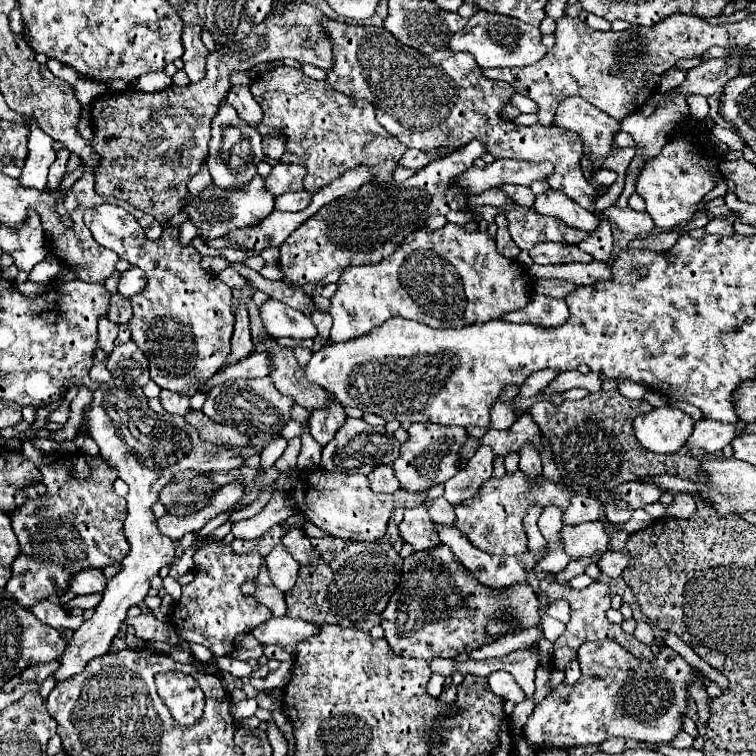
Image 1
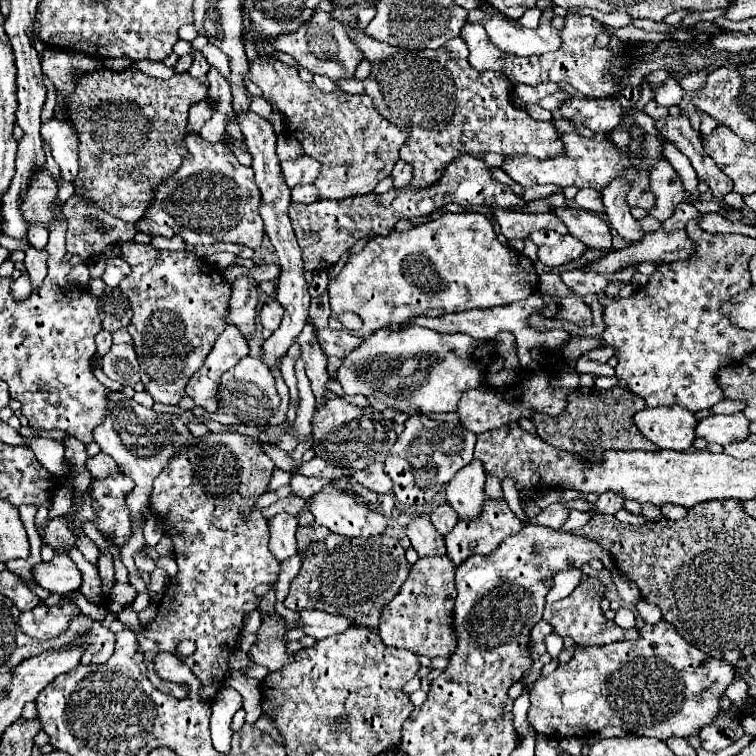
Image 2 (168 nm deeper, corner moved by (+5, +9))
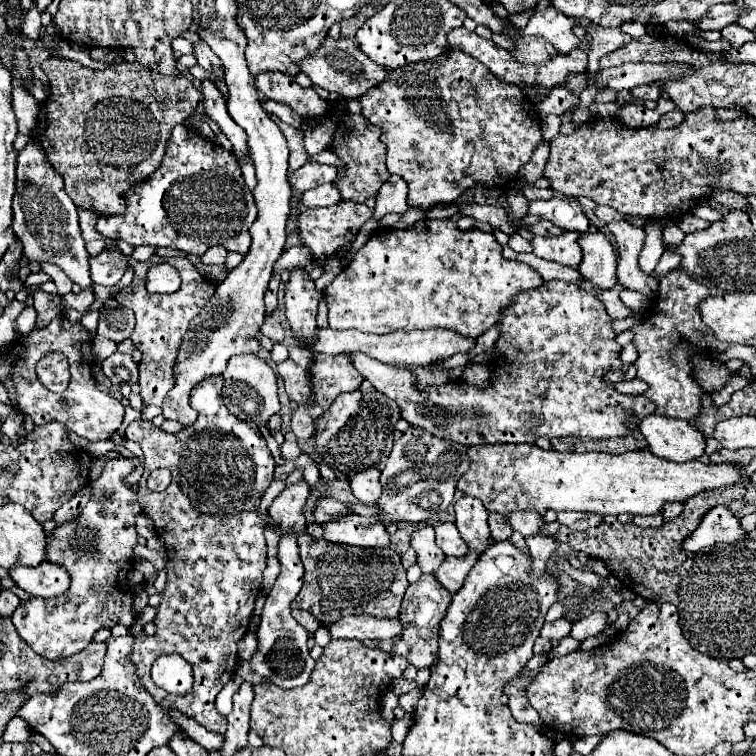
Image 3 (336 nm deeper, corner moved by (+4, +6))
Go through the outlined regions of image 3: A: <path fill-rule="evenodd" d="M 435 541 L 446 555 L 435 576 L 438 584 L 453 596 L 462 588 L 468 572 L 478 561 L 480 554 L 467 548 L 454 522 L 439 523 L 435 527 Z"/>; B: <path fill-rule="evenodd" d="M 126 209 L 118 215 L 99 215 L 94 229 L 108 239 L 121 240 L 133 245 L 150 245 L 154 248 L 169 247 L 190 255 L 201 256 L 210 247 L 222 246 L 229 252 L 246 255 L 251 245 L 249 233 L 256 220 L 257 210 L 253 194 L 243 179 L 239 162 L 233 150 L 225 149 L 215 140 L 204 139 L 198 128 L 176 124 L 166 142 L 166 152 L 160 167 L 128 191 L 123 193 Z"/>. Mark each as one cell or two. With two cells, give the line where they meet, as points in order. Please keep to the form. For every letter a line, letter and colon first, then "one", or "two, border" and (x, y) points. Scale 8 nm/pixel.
A: two, border (470, 552), (464, 556), (446, 556)
B: one

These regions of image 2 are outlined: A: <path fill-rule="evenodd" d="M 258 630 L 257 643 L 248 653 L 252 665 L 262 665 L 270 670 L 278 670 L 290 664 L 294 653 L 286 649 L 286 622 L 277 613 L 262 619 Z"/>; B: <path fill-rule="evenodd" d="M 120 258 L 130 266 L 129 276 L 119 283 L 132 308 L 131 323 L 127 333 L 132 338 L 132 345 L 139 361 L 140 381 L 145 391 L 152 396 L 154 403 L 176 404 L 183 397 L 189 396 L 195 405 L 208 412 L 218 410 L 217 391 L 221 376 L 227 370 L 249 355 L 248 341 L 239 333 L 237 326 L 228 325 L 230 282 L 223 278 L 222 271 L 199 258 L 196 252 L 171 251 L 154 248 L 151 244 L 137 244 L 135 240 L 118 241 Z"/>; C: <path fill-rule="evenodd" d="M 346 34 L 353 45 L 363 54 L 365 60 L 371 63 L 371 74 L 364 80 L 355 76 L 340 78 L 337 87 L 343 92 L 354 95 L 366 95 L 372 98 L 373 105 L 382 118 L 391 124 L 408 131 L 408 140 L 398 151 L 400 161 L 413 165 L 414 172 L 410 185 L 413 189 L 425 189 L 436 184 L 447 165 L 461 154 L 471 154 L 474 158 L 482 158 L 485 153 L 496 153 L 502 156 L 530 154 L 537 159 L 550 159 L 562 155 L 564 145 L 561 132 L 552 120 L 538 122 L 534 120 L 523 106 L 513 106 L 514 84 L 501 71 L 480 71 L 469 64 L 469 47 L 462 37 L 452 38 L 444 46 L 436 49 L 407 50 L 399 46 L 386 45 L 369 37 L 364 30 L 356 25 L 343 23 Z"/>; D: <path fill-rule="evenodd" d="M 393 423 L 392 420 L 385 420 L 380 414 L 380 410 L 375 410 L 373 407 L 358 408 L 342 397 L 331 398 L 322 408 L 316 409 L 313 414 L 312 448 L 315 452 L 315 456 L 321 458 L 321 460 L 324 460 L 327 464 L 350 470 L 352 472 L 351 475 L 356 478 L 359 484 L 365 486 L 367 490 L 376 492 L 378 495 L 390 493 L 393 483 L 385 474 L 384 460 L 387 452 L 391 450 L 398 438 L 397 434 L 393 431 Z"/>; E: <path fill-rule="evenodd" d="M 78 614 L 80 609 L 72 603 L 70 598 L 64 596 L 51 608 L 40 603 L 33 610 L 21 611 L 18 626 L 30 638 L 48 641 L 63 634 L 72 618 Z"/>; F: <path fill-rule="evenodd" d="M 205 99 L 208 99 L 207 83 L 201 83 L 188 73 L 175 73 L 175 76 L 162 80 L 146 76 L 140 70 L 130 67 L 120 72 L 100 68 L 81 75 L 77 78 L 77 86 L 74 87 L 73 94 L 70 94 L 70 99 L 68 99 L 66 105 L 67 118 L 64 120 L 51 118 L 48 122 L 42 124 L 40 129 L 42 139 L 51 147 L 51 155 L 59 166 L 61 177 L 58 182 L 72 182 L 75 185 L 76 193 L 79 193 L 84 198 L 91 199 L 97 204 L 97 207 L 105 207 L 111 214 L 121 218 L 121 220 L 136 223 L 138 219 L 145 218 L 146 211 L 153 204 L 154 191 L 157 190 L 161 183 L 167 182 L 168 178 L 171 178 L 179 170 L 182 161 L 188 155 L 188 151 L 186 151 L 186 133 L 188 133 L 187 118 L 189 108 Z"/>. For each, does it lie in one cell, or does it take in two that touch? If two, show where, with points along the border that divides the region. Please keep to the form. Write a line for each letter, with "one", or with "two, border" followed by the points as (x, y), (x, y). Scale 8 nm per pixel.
A: one
B: two, border (228, 325), (216, 338), (202, 366), (184, 386), (186, 394)
C: one
D: two, border (383, 463), (378, 460), (372, 461), (352, 473)
E: one
F: two, border (67, 118), (77, 133), (78, 173), (73, 182)

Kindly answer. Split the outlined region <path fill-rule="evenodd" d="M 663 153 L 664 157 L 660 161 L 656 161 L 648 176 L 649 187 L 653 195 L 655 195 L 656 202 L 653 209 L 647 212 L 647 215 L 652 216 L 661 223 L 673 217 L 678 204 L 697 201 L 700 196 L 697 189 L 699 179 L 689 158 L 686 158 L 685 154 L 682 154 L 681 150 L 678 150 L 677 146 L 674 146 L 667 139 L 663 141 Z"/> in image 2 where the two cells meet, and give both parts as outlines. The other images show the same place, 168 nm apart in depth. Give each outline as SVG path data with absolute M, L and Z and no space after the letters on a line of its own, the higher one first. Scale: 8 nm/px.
M667 139L663 141L663 153L664 158L669 160L670 165L673 166L678 177L683 181L685 191L689 191L689 193L692 194L690 201L697 201L700 196L697 189L699 179L689 158L686 158L685 154L682 154L681 150L678 150L677 146L674 146L672 142Z
M663 157L660 161L656 161L649 172L648 179L656 202L653 209L647 212L647 215L657 219L658 222L662 223L673 217L678 204L691 202L690 196L692 194L685 191L683 181L680 180L667 158Z

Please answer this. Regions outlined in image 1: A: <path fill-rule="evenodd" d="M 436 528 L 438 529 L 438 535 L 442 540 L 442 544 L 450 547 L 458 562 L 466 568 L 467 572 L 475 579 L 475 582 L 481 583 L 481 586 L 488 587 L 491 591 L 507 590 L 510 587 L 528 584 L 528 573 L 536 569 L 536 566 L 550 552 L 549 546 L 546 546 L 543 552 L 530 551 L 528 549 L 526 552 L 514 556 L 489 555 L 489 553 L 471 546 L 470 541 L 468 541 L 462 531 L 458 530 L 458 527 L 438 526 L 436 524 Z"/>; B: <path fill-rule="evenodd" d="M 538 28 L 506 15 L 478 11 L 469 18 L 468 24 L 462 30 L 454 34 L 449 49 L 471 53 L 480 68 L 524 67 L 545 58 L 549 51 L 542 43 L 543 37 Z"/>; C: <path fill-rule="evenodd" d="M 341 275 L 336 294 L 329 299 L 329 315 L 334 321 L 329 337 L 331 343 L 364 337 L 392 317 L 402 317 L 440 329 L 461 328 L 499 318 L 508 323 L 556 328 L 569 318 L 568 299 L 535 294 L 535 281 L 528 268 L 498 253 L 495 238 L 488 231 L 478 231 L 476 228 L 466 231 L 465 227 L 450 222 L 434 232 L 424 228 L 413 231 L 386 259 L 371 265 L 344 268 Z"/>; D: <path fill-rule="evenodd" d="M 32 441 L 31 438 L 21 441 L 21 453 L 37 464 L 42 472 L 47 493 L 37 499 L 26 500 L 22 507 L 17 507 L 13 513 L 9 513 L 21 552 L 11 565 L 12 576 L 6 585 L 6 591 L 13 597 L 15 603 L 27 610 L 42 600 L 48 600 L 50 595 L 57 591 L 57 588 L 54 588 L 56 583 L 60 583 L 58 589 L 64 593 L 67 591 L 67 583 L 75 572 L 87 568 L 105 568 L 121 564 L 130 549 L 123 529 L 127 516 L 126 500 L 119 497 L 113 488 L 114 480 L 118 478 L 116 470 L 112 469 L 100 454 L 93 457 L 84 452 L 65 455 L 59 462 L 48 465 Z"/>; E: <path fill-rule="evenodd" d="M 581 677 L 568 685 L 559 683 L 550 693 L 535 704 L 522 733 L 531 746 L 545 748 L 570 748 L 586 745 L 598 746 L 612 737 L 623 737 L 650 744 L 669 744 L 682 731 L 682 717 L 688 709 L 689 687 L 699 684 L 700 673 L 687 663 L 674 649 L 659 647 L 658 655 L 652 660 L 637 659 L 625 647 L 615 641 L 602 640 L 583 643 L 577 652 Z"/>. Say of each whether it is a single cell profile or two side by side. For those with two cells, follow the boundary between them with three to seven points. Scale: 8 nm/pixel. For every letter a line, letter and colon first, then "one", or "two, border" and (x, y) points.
A: one
B: one
C: two, border (535, 294), (521, 308), (509, 310), (500, 317)
D: one
E: one

